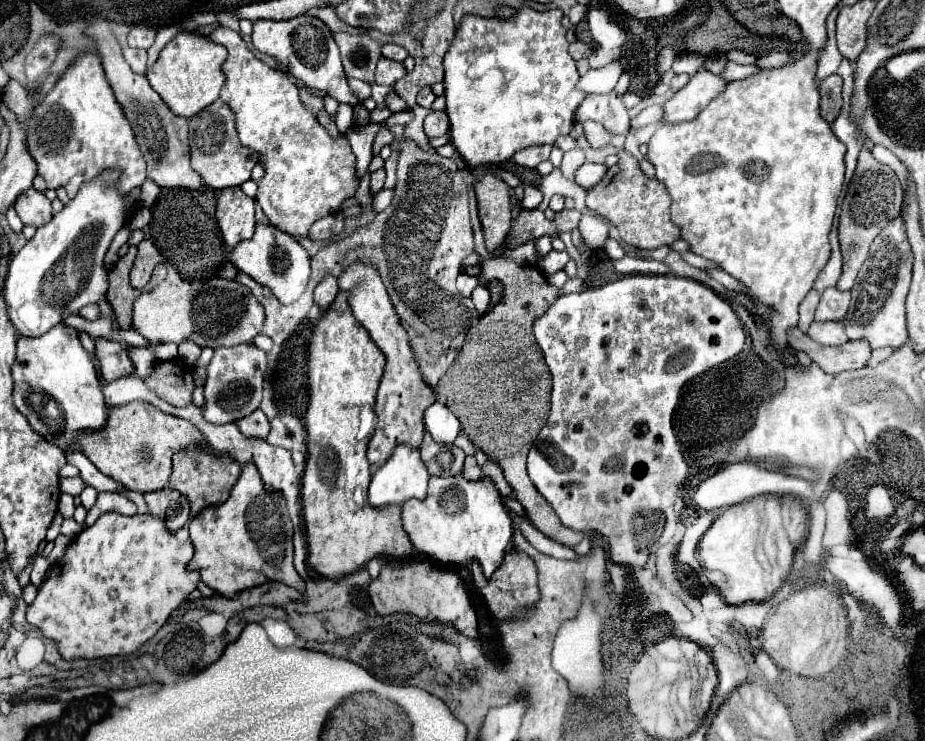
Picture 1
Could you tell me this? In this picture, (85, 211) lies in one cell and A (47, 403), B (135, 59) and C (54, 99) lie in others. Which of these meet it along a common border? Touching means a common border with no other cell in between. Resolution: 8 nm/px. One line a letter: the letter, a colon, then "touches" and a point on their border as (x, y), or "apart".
A: touches (42, 334)
B: apart
C: touches (92, 180)

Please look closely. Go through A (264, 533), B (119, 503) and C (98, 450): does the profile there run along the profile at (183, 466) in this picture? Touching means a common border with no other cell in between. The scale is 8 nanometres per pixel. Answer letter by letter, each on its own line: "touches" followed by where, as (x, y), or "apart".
A: touches (224, 500)
B: apart
C: touches (182, 450)

